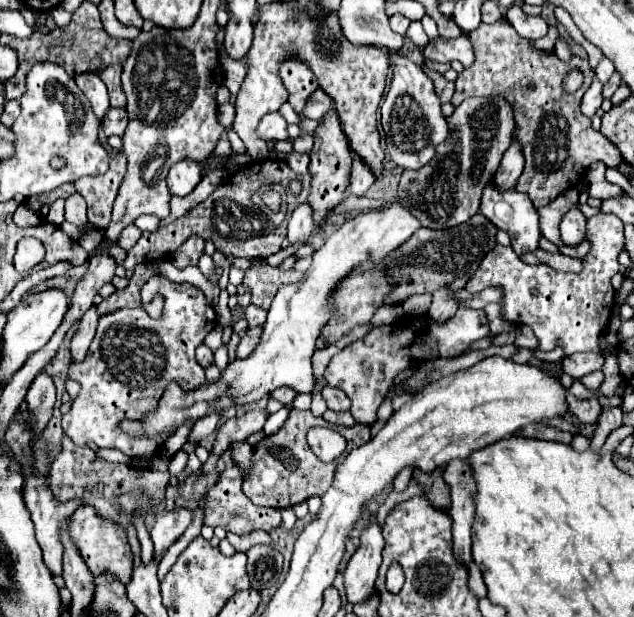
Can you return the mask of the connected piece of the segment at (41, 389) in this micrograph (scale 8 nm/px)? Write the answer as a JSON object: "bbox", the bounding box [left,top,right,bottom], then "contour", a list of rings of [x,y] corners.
{"bbox":[26,372,56,432],"contour":[[[40,372],[32,386],[28,388],[26,394],[26,402],[28,402],[28,410],[32,416],[32,424],[34,424],[34,432],[42,432],[52,416],[52,406],[56,402],[56,386],[50,374]]]}

